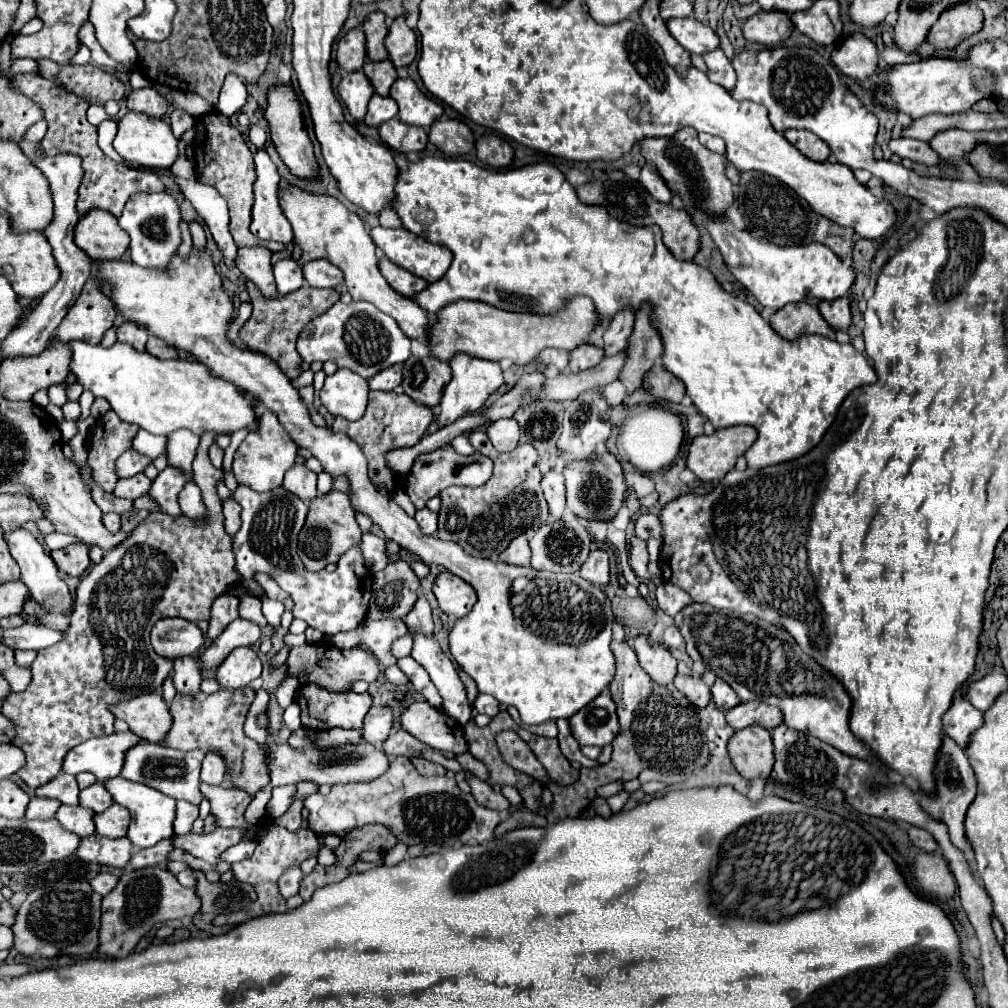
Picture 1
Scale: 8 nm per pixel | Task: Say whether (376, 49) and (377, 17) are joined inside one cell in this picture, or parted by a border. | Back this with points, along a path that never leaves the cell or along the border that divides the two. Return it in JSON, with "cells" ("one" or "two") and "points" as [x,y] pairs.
{"cells":"one","points":[[377,38]]}

